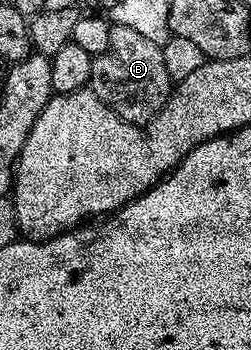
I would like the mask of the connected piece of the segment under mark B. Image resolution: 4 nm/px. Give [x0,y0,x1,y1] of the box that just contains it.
[90,24,174,127]

